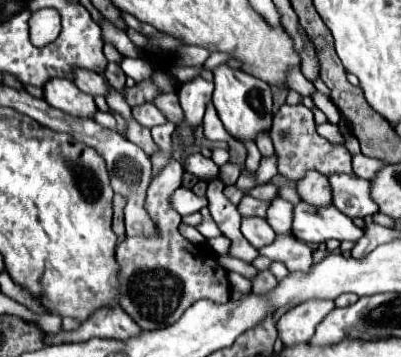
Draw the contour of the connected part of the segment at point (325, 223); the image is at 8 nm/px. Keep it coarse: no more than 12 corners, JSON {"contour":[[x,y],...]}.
{"contour":[[334,205],[294,207],[292,233],[306,243],[358,243],[364,231]]}

